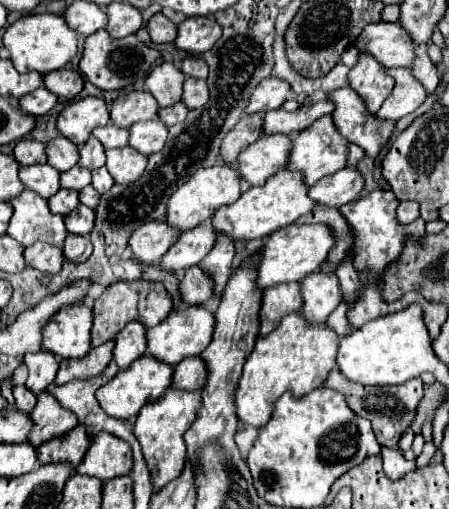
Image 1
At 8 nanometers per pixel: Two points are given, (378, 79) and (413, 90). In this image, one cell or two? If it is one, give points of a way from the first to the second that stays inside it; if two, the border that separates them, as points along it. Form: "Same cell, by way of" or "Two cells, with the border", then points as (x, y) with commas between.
Two cells, with the border (377, 114), (377, 111), (379, 111), (381, 105), (389, 97), (395, 86), (393, 76), (388, 74), (389, 69)

